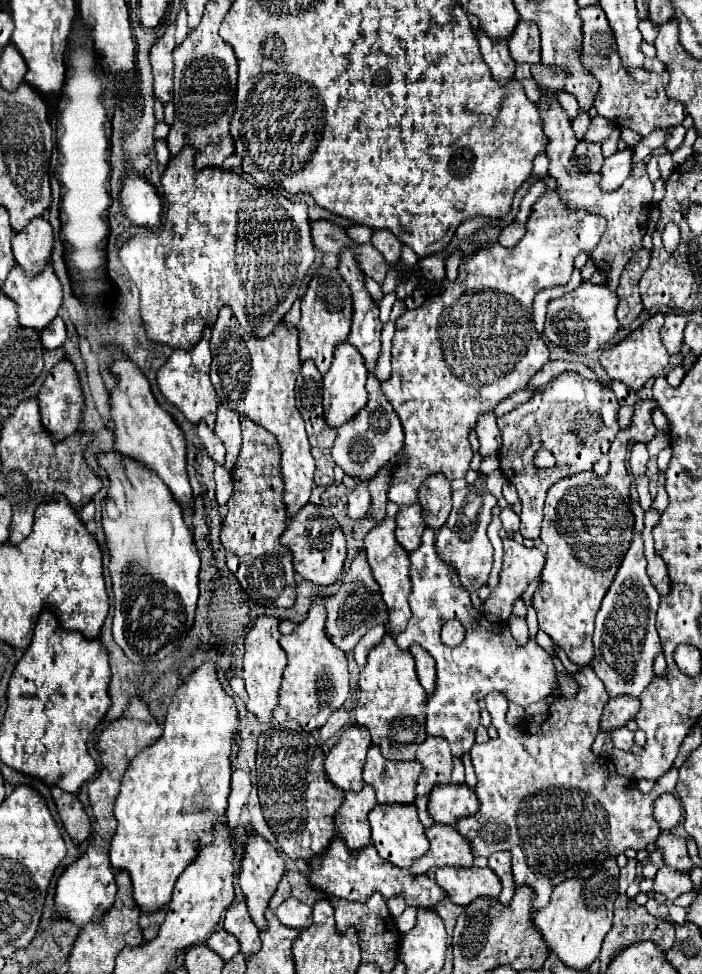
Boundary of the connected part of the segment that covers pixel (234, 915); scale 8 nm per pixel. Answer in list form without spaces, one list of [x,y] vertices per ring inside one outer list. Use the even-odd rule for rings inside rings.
[[[237,902],[231,904],[227,908],[227,916],[225,916],[225,930],[231,932],[239,944],[241,944],[241,952],[245,956],[251,956],[255,952],[259,952],[261,948],[261,940],[259,940],[259,928],[253,924],[245,902]]]

